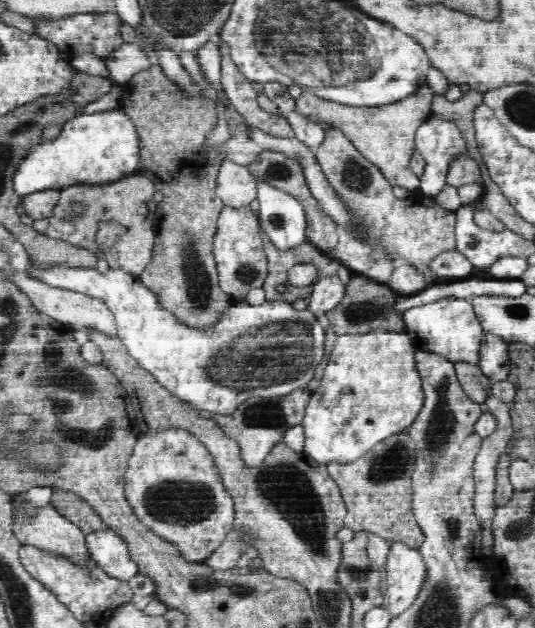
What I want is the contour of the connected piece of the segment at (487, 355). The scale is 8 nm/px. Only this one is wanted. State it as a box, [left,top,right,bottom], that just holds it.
[477,334,509,384]

